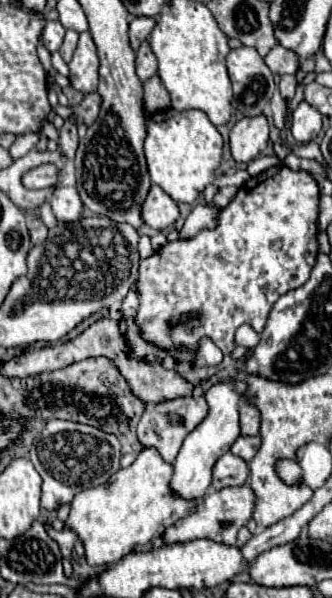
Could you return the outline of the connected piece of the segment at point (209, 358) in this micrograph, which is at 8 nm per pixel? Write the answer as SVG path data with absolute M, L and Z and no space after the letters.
M203 340L203 348L199 348L197 356L207 364L207 366L217 366L223 360L223 352L219 352L219 348L215 344L211 344L211 340Z

